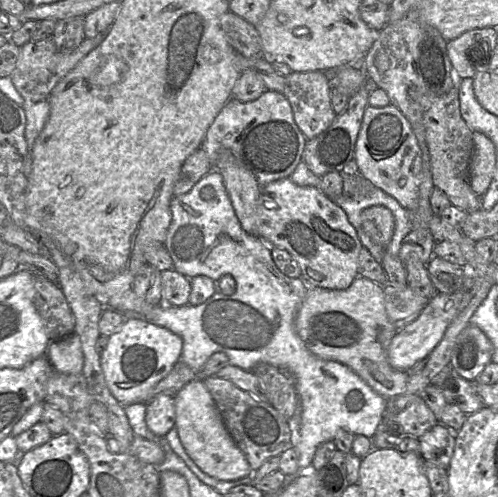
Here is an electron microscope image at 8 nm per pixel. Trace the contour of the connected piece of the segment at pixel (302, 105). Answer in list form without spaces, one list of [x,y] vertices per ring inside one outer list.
[[[324,71],[290,72],[285,76],[283,94],[307,140],[326,130],[336,117],[331,105],[332,87],[331,75]]]

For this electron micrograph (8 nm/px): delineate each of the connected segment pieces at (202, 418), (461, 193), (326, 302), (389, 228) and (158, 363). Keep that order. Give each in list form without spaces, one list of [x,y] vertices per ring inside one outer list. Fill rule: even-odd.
[[[201,378],[188,382],[174,396],[175,425],[179,439],[191,459],[207,475],[225,481],[249,477],[253,471],[227,431],[215,402]]]
[[[417,86],[408,89],[409,97],[424,110],[423,123],[425,140],[430,156],[430,168],[434,185],[448,196],[452,205],[471,213],[481,208],[481,196],[471,188],[468,171],[473,154],[473,131],[461,116],[459,104],[459,88],[452,88],[446,95],[434,102],[419,91]]]
[[[357,276],[348,288],[342,290],[308,286],[296,315],[295,329],[312,354],[348,366],[380,396],[391,399],[406,392],[409,372],[394,369],[388,361],[388,348],[398,330],[389,320],[383,285]]]
[[[382,205],[366,208],[361,213],[362,227],[374,243],[387,248],[394,234],[395,218],[391,210]]]
[[[128,316],[122,326],[108,337],[106,348],[100,354],[100,365],[108,389],[123,406],[147,403],[152,389],[180,360],[183,339],[169,329],[138,316]]]

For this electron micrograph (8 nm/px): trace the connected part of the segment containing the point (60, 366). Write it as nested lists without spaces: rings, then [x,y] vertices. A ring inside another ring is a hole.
[[[75,333],[63,339],[51,341],[46,356],[55,372],[64,374],[81,373],[84,357],[80,338]]]

